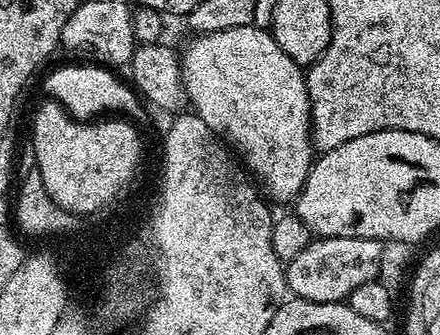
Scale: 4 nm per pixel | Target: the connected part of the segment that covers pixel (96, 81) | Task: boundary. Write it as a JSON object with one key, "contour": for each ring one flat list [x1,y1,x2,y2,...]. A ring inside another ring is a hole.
{"contour":[[71,63,58,67,50,72,44,81,44,87,57,104,76,120,93,120,98,116,107,114,106,111,120,111,131,122,141,123,148,111,143,98,125,81,120,81,113,70,94,63],[125,113,125,114,124,114]]}

